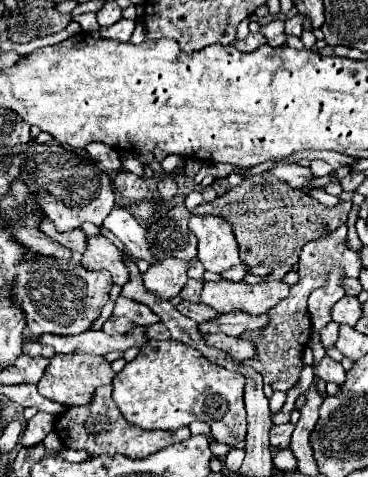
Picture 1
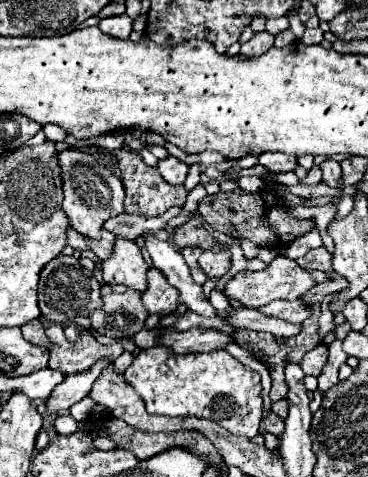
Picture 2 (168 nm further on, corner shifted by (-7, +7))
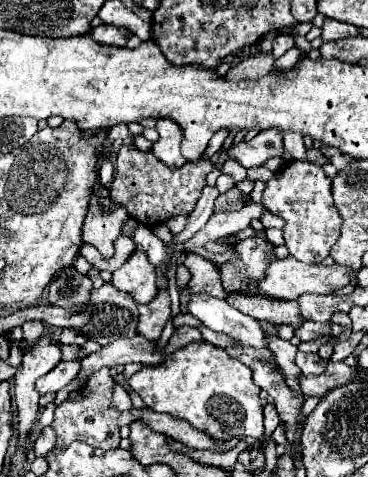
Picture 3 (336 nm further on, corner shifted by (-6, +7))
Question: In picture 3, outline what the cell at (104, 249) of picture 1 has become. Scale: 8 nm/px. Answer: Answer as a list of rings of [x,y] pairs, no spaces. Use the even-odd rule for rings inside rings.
[[[135,249],[135,253],[113,271],[111,285],[135,297],[137,303],[149,303],[157,295],[157,273],[147,261],[147,255],[141,249]]]

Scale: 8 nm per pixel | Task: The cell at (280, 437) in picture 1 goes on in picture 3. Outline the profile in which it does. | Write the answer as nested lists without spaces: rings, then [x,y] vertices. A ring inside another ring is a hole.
[[[267,403],[267,405],[265,405],[265,439],[263,439],[263,443],[260,445],[262,452],[265,450],[267,441],[271,439],[273,431],[279,427],[279,423],[281,423],[281,419],[279,419],[279,413],[277,413],[275,405],[273,405],[273,403]]]

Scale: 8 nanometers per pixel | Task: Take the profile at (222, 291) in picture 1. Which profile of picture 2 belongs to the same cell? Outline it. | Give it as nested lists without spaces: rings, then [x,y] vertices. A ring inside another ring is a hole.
[[[276,255],[276,259],[262,271],[240,271],[240,273],[236,273],[228,281],[224,295],[238,299],[240,303],[244,303],[244,307],[262,307],[274,299],[298,299],[308,289],[312,289],[312,285],[316,285],[316,281],[312,279],[312,275],[308,271],[304,271],[296,261],[292,261],[284,255]]]

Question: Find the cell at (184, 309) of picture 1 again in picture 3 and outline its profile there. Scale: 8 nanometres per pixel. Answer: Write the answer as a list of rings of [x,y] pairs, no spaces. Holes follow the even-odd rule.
[[[303,321],[299,327],[295,327],[295,337],[301,341],[311,341],[327,333],[325,323],[315,323],[315,321]]]

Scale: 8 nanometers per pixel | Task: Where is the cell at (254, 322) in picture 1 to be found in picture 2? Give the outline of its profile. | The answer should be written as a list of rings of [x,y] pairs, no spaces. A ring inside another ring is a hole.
[[[272,301],[260,309],[266,315],[274,315],[278,319],[286,319],[290,323],[302,323],[308,315],[312,315],[312,307],[304,307],[304,301]]]

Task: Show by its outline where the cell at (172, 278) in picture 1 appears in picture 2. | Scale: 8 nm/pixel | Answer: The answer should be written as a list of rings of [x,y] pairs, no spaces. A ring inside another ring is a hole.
[[[154,269],[148,271],[148,289],[142,293],[144,307],[150,315],[170,315],[178,307],[178,293],[156,273]]]

